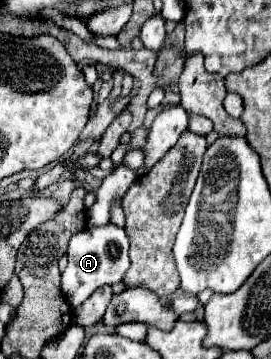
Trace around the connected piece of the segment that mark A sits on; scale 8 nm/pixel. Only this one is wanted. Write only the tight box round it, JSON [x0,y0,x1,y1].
[62,225,130,307]

